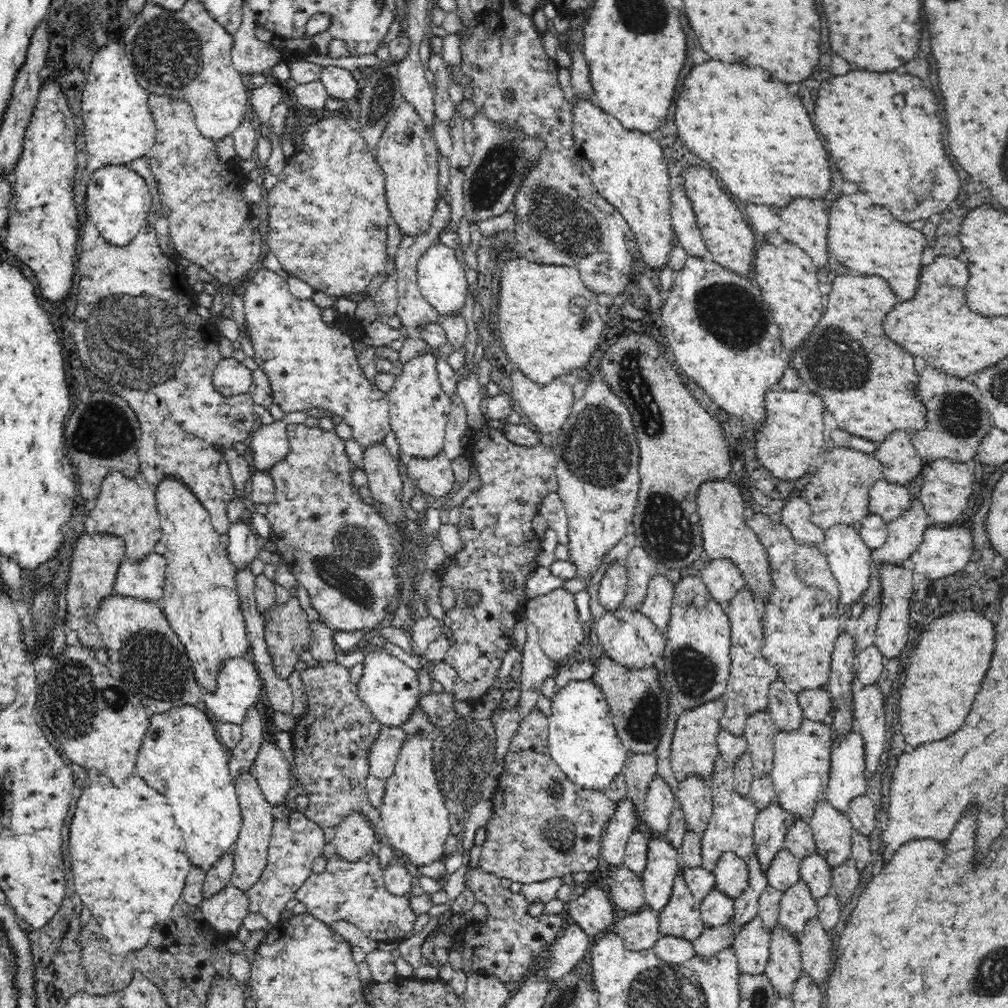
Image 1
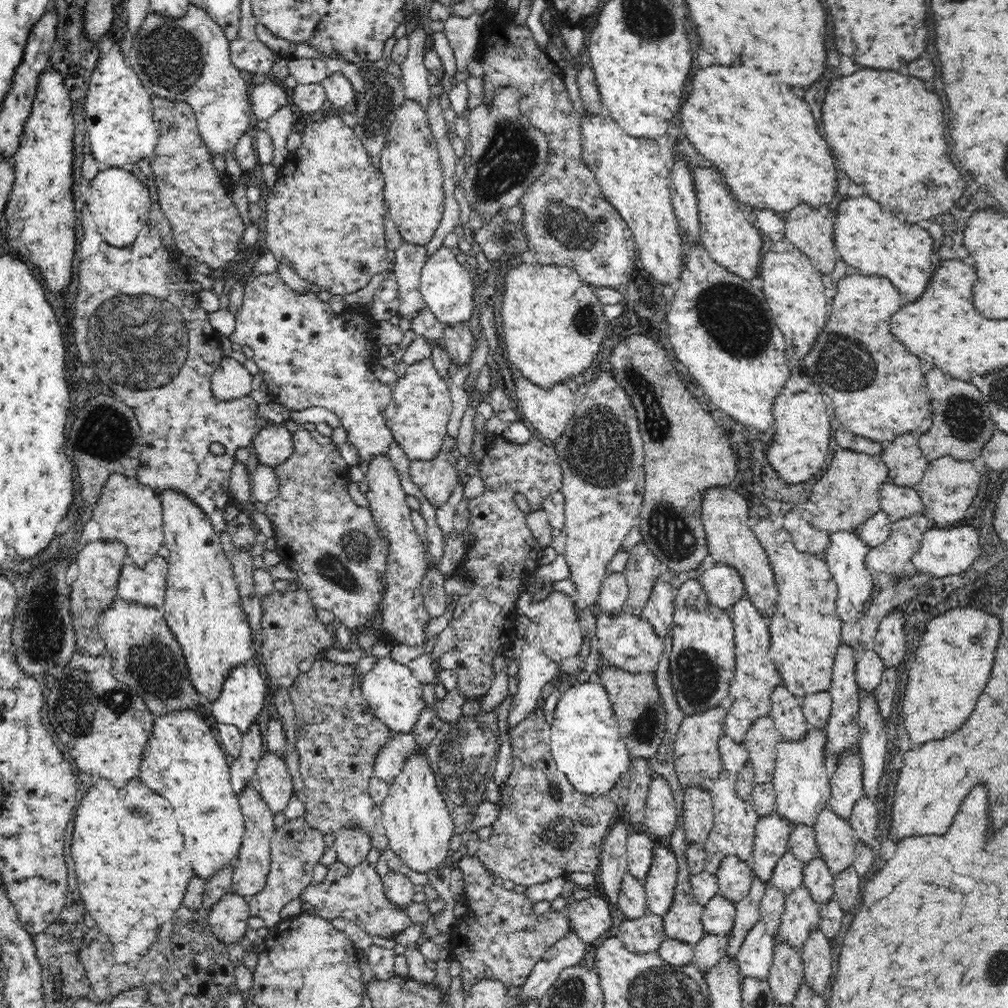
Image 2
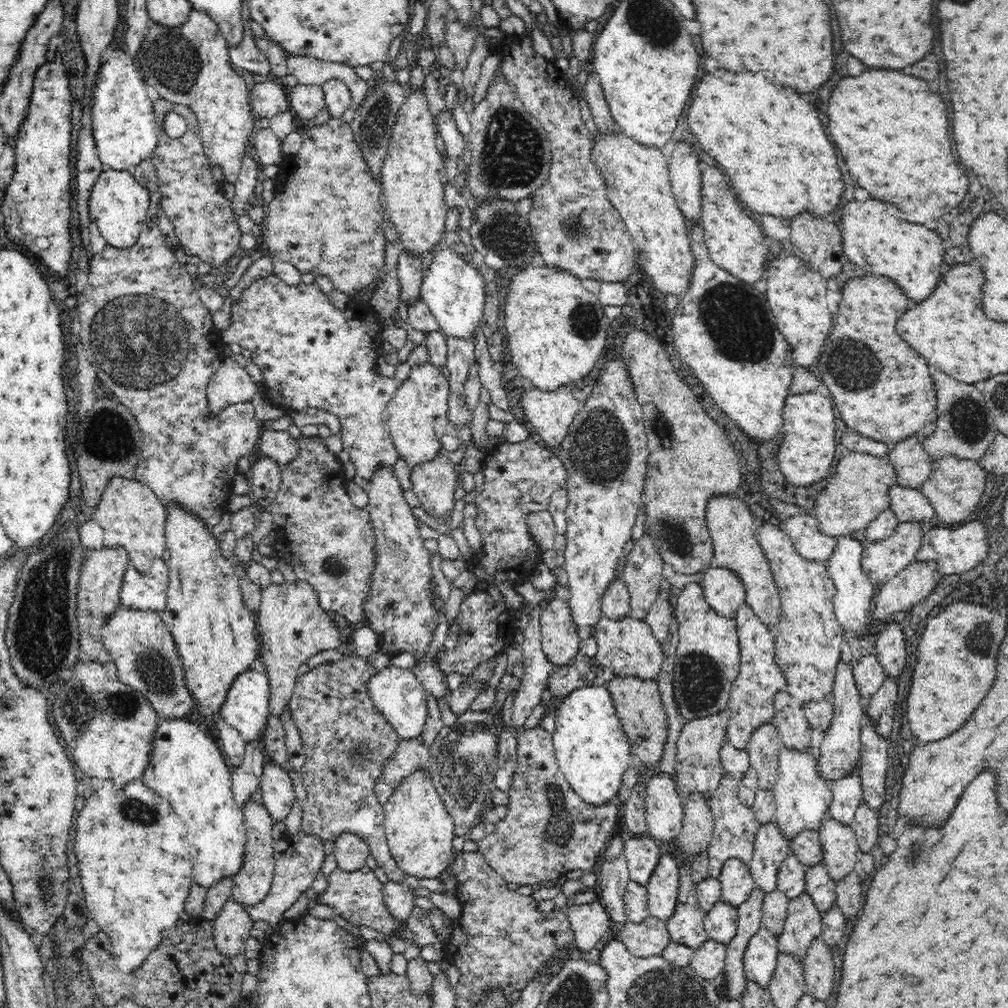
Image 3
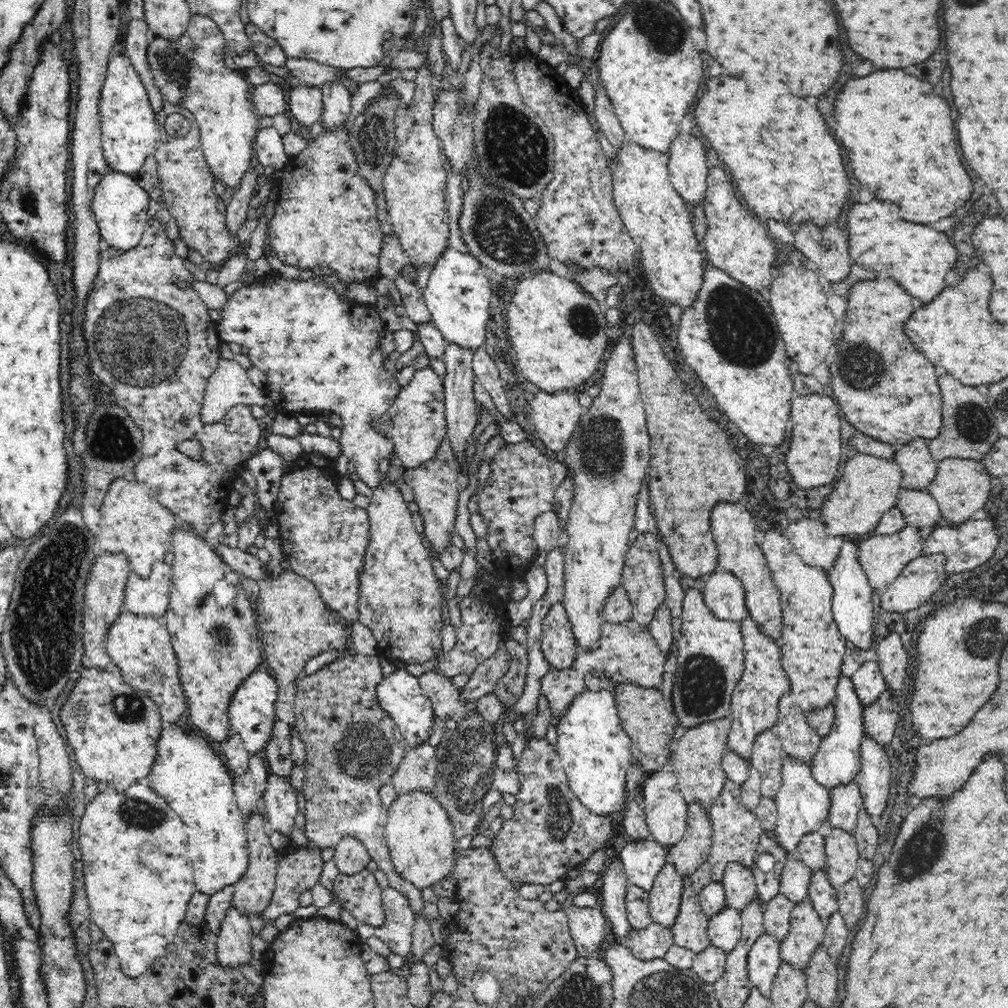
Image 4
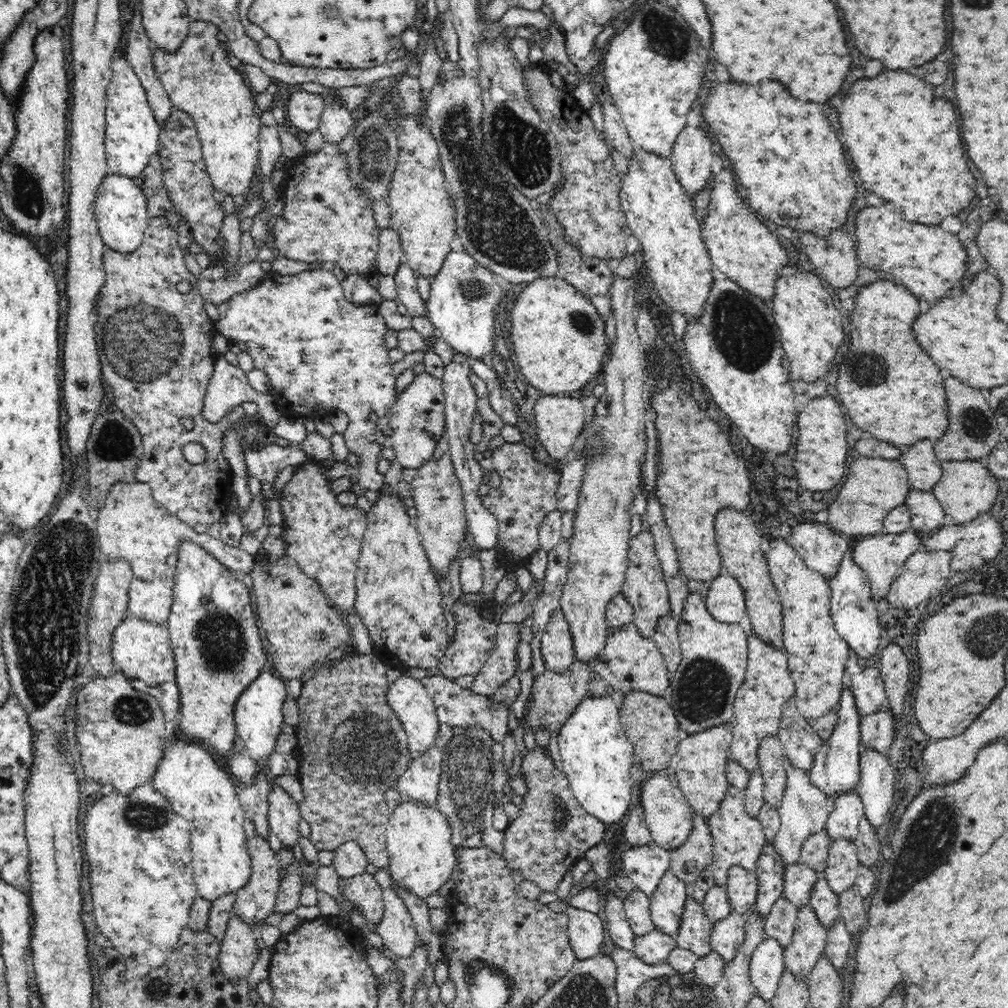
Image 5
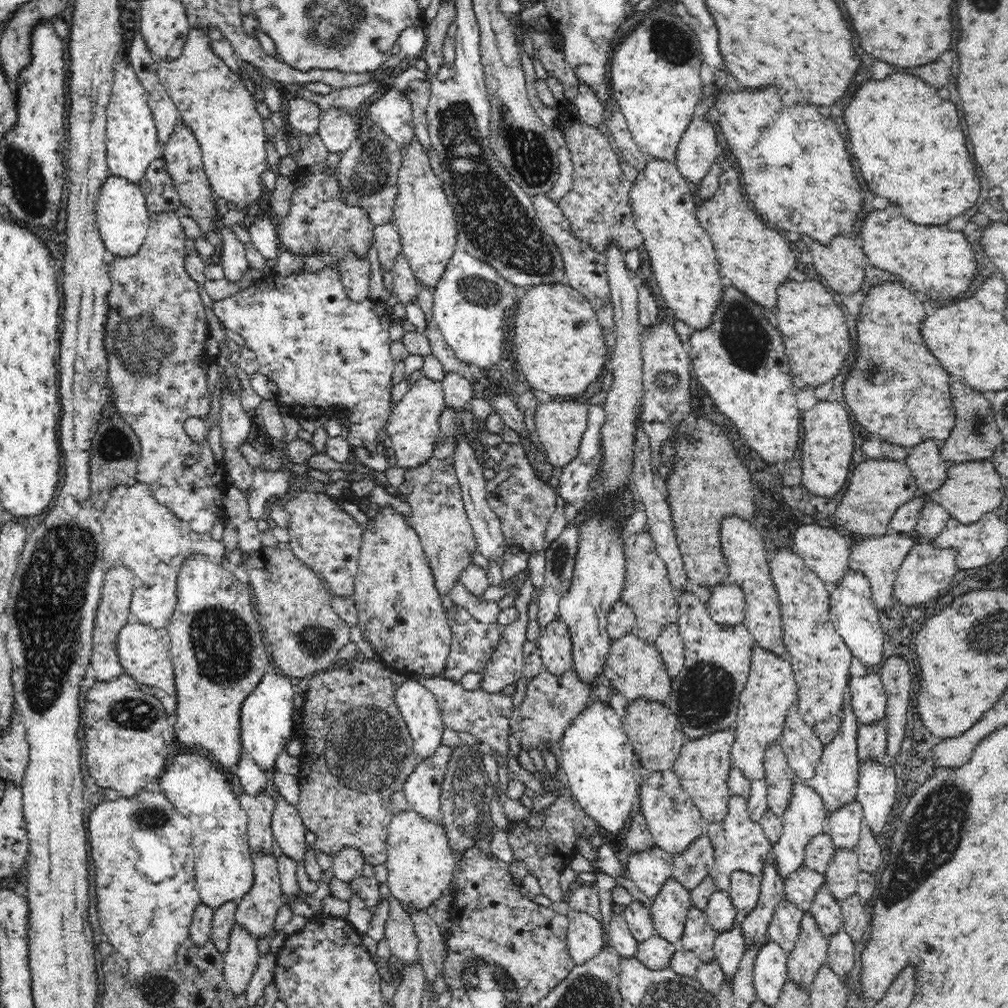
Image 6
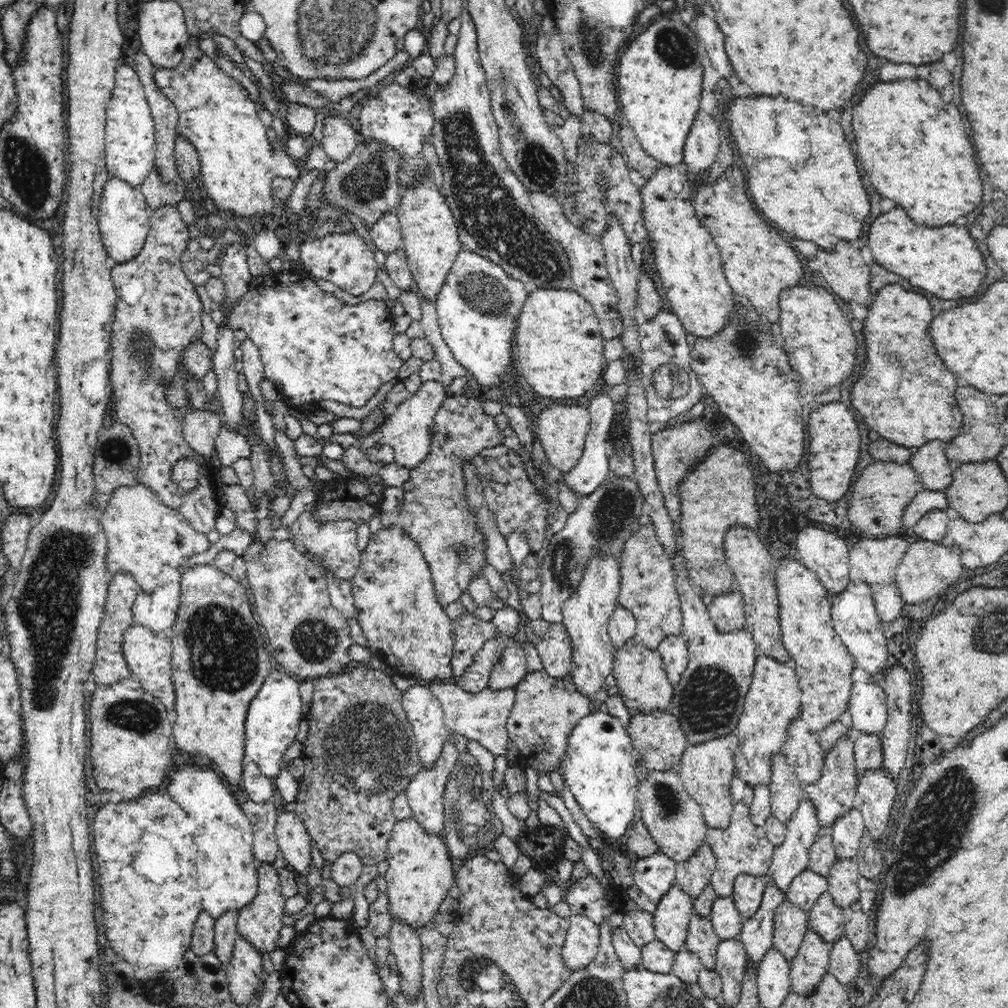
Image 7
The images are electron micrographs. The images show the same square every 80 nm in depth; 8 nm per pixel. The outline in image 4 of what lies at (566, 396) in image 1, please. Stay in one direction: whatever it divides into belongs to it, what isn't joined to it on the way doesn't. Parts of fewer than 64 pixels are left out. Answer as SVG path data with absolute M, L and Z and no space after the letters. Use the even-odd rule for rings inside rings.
M539 390L528 403L532 423L549 453L554 456L560 450L564 451L584 412L576 394L570 390L554 394Z

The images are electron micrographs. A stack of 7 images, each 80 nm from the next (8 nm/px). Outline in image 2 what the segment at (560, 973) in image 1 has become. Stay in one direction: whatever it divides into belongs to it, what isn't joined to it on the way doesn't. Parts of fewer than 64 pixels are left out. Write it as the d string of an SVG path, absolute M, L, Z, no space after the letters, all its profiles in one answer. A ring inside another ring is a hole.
M568 930L568 934L556 942L534 966L532 973L520 987L520 999L540 1001L564 968L580 964L588 947L573 930Z

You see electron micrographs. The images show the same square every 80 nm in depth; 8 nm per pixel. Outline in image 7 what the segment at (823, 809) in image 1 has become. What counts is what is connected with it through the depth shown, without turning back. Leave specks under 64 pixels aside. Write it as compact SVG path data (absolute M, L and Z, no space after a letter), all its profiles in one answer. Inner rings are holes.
M837 858L825 878L828 881L827 891L840 908L848 908L850 904L859 902L858 880L861 874L854 858L846 858L846 860Z

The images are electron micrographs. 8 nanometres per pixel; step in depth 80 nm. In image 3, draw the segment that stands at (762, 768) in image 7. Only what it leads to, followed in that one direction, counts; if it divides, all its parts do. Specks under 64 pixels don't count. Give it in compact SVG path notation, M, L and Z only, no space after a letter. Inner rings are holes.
M744 602L739 610L735 612L736 632L738 633L739 646L739 674L734 679L733 686L730 690L730 698L728 700L726 710L729 711L729 718L727 722L726 741L730 742L732 746L738 750L747 751L750 736L754 730L760 728L762 724L771 722L775 708L774 696L778 692L786 689L785 676L780 670L774 658L774 637L768 631L768 625L757 617L753 608L748 603Z

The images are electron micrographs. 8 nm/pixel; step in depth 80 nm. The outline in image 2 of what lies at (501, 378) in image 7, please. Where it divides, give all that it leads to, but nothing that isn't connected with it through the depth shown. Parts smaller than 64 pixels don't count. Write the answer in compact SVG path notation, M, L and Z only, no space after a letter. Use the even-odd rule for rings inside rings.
M446 246L440 247L427 257L420 276L420 292L427 307L443 325L467 324L474 314L474 284L478 280L470 273L468 266L460 265L456 260L456 251Z

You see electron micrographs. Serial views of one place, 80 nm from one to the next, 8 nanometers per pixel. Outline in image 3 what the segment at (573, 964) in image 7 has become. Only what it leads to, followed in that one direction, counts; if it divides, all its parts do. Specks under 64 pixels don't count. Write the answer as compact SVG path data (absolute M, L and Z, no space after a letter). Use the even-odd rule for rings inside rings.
M600 900L590 904L576 904L570 901L565 911L579 952L587 953L595 948L600 939L607 934L612 922Z

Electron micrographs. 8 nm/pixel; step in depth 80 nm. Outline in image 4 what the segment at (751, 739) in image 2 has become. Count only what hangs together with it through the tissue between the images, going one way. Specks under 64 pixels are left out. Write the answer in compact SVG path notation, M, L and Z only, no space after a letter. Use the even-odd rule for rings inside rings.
M771 729L764 730L754 740L750 766L761 774L761 794L775 799L782 774L784 752L780 739Z

